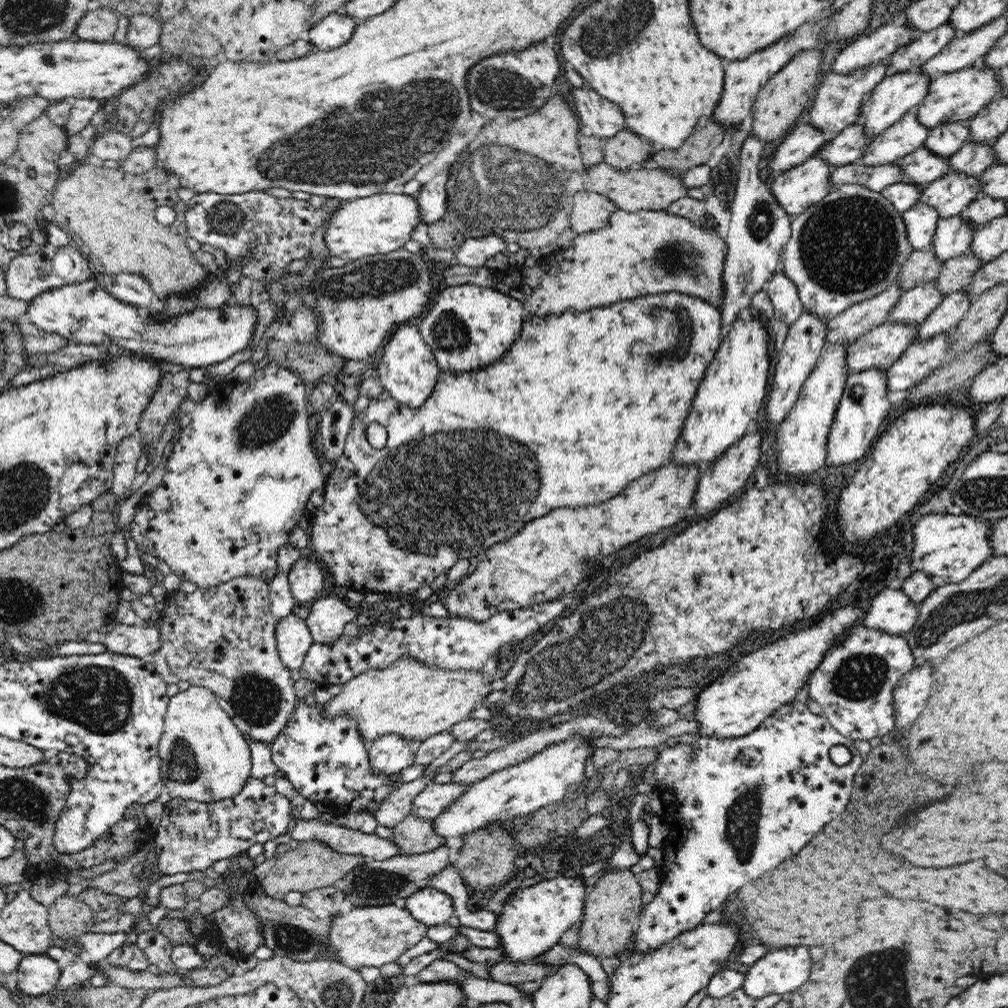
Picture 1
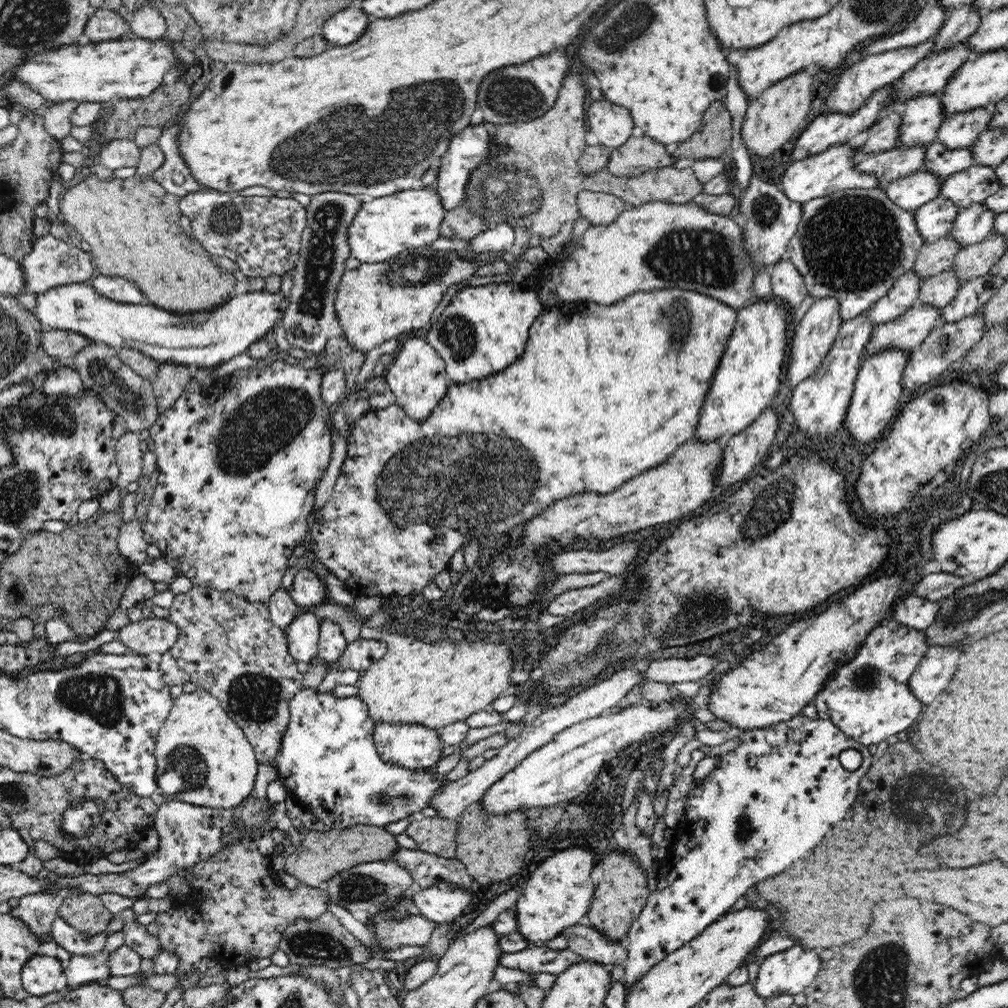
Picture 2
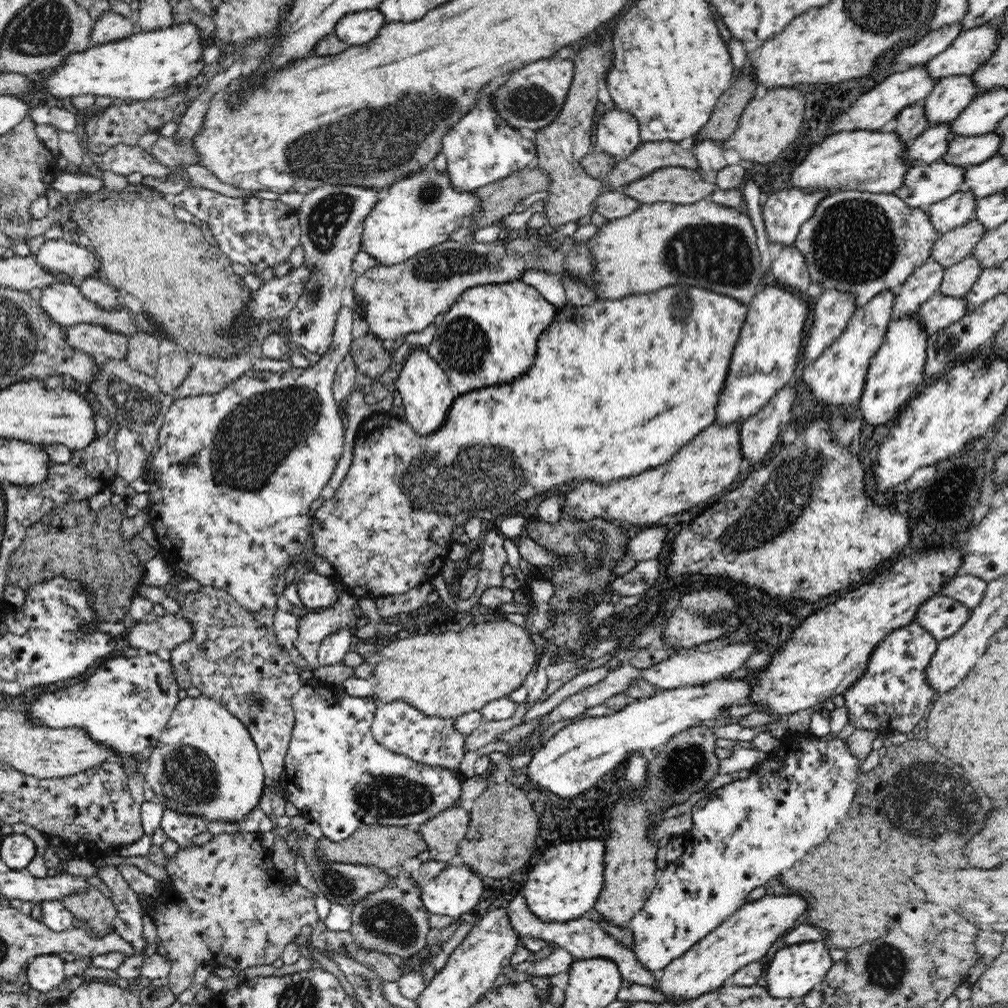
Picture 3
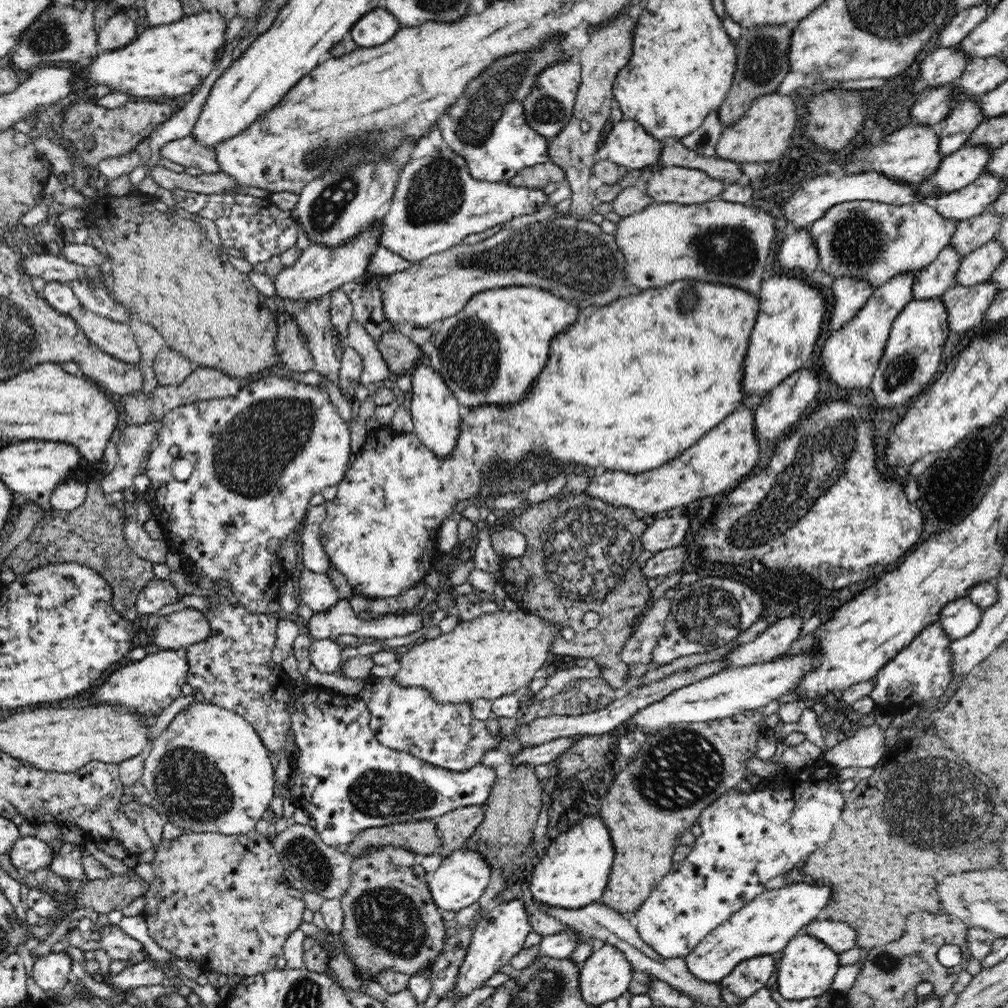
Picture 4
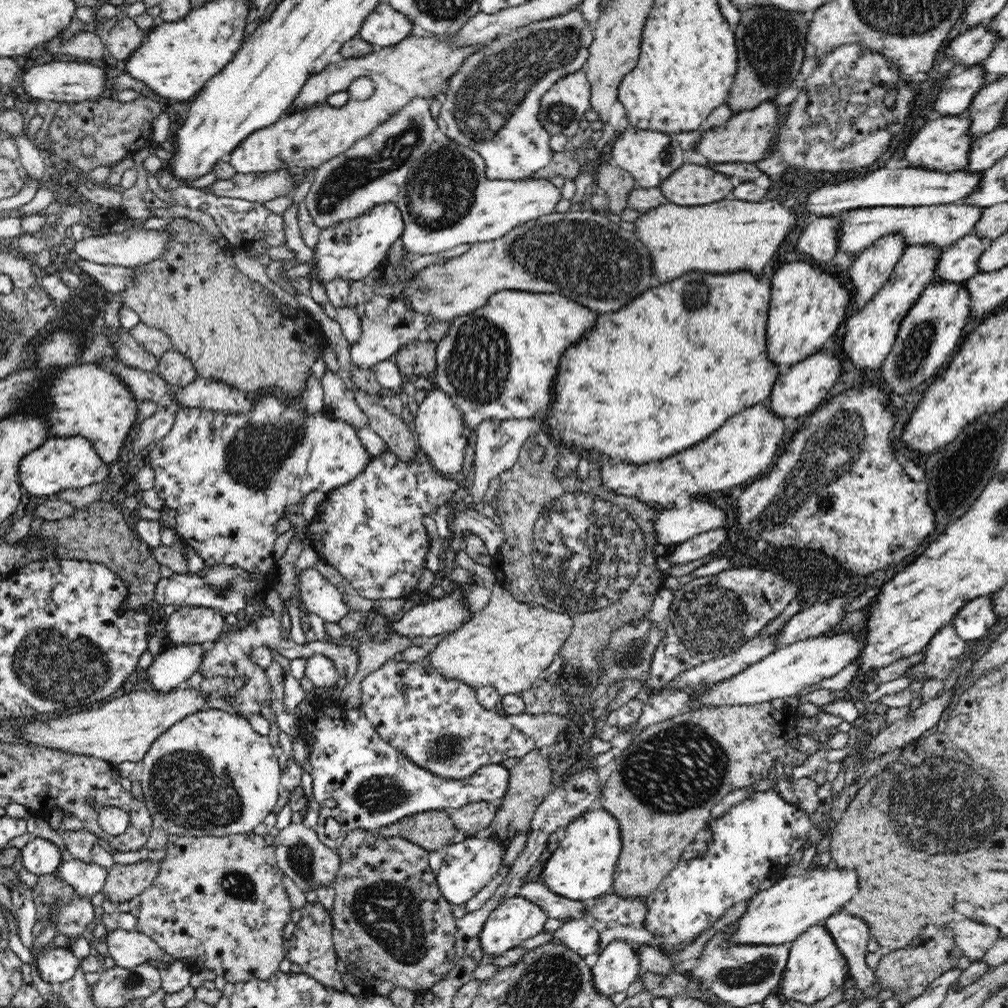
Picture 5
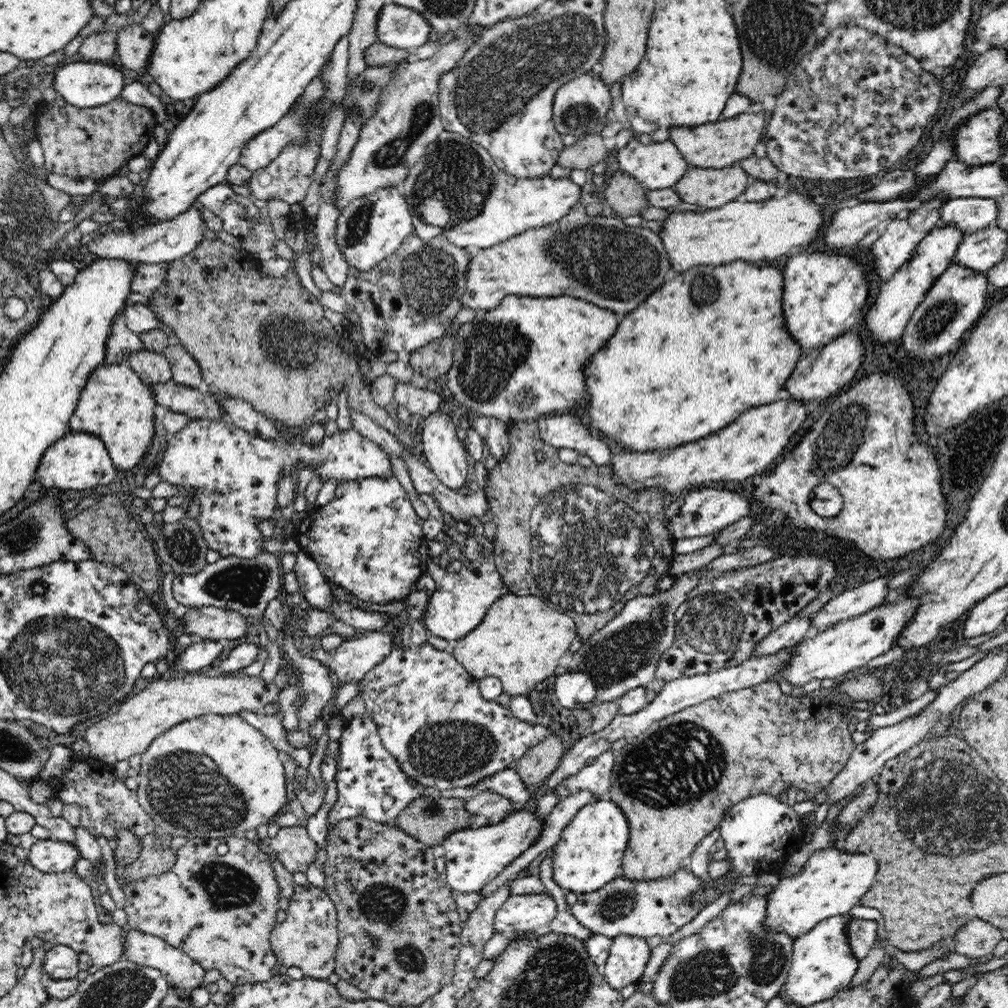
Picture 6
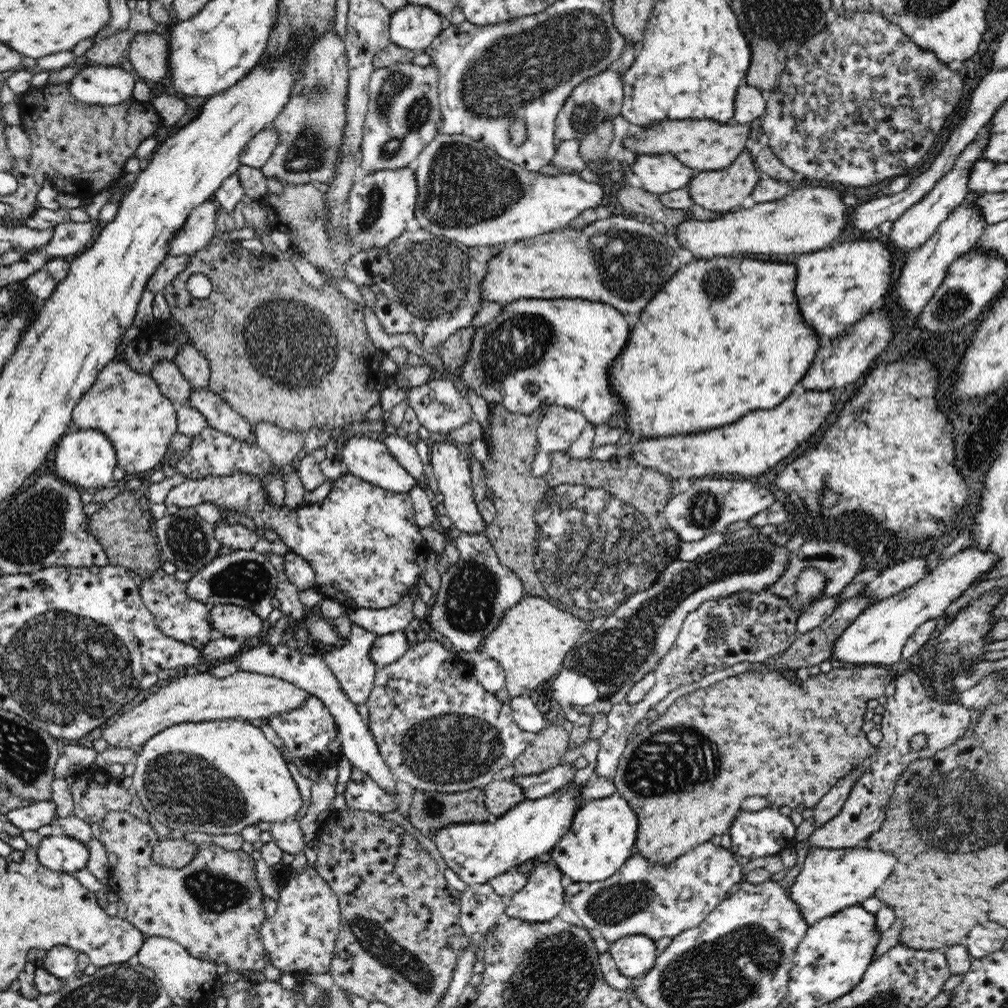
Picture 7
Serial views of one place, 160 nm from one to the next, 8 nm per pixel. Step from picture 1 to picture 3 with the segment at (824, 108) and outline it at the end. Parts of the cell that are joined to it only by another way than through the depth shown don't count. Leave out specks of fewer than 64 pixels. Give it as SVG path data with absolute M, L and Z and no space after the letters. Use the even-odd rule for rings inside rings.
M960 23L943 26L924 35L912 45L905 46L896 52L889 68L893 72L926 65L930 59L944 52L960 32Z

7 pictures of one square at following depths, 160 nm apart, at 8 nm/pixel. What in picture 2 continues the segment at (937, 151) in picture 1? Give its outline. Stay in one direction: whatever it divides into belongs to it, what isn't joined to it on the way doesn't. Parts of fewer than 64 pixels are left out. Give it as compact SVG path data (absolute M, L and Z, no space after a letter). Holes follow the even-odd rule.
M977 108L959 112L942 120L936 140L950 150L966 149L976 142L992 118L990 108Z

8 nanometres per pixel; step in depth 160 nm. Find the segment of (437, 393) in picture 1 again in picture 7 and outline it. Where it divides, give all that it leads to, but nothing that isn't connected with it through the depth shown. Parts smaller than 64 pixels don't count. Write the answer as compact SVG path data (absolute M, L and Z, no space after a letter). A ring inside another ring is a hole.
M724 257L712 260L687 260L685 259L676 276L664 284L664 288L650 300L650 304L642 310L640 320L632 326L628 332L628 340L622 348L622 352L608 368L608 389L612 389L614 395L620 397L622 403L622 418L624 418L624 430L628 433L639 434L641 439L655 439L658 437L671 437L682 434L694 434L694 432L706 432L712 428L720 428L736 422L746 412L760 410L762 408L774 408L780 404L786 396L792 394L794 384L800 382L800 378L807 374L816 350L820 348L818 336L804 326L804 320L800 316L800 308L796 304L794 296L794 284L796 284L796 266L794 264L778 264L774 262L758 262L748 257ZM343 472L343 476L335 482L326 498L319 503L304 504L296 510L289 510L286 506L274 508L266 494L260 479L246 473L236 473L225 477L186 479L169 491L163 503L166 507L184 508L202 502L216 502L224 508L230 508L232 512L251 517L256 523L257 534L261 534L264 528L272 528L293 553L302 556L312 565L317 582L316 590L326 598L338 598L346 609L383 609L394 606L422 578L425 559L432 550L416 524L416 512L409 493L384 490L350 472Z

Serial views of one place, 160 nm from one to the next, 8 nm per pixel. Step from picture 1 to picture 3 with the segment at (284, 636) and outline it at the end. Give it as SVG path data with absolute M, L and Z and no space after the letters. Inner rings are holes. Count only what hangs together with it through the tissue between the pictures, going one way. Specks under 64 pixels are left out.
M339 593L338 600L331 608L322 612L310 612L299 618L298 636L294 642L294 649L308 663L311 670L320 666L318 651L322 640L340 630L340 628L355 629L359 616L354 607L355 598L350 593Z

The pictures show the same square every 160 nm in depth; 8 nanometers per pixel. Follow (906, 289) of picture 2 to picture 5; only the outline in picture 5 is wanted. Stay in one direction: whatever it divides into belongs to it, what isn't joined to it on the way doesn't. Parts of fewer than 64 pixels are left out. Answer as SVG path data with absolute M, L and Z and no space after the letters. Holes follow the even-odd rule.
M968 234L948 247L938 260L934 283L962 283L977 275L978 260L981 253L991 244L983 242L978 236Z

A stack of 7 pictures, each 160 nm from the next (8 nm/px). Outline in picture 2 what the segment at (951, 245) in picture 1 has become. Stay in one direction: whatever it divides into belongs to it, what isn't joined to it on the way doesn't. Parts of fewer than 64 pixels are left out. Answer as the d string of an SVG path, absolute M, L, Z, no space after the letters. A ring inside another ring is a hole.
M982 203L973 204L956 214L950 236L955 239L961 250L978 244L993 233L994 216L995 214Z

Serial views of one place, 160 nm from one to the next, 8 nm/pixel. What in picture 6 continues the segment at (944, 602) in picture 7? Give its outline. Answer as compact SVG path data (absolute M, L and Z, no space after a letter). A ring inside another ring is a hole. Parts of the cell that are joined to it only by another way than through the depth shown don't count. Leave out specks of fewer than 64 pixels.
M906 597L899 602L880 605L866 614L840 621L824 632L807 634L790 649L790 658L782 664L782 668L774 676L770 676L769 680L778 685L784 681L792 687L804 686L811 680L824 680L825 678L836 680L854 668L863 668L868 660L876 658L892 648L892 644L894 644L896 636L902 632L904 624L908 624L908 620L912 620L916 604L918 604L916 599Z

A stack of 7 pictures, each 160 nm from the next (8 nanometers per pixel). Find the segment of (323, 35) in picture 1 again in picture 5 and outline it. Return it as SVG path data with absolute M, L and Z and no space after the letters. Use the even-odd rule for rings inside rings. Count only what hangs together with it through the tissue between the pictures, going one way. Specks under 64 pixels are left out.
M382 2L364 20L359 34L376 48L388 47L411 36L412 26L406 15L394 10L388 2Z

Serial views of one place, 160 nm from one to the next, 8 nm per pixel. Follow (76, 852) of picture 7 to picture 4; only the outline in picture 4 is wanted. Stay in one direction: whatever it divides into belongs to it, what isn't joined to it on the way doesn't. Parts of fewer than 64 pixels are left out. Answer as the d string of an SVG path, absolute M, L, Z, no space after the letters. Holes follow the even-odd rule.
M35 836L16 838L8 852L11 863L21 871L36 872L49 867L55 856L49 844Z

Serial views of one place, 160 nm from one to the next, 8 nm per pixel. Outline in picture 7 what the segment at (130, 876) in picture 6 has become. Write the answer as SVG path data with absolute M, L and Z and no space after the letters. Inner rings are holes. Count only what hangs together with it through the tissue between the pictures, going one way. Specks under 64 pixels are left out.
M178 834L172 838L160 839L153 847L151 860L153 864L166 868L184 868L193 859L199 846L182 839Z

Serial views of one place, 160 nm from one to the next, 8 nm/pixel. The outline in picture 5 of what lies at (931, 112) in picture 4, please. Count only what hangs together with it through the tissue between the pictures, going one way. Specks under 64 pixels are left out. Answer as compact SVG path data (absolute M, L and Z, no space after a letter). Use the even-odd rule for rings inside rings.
M981 64L953 72L942 83L936 99L932 102L935 117L956 117L963 113L970 106L975 92L985 85Z

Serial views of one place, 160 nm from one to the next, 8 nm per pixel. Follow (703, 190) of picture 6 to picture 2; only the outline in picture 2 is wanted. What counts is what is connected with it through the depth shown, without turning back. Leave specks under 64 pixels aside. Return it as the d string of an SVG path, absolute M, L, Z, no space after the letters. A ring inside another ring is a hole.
M568 72L563 80L556 102L552 104L550 110L546 110L540 118L530 120L530 122L508 122L508 124L486 124L486 121L478 122L478 127L484 127L490 134L492 152L486 160L476 166L466 182L464 188L464 198L461 204L468 211L472 211L476 217L484 219L484 223L489 229L496 224L508 223L514 230L526 227L531 236L539 236L540 239L550 237L560 231L561 225L571 217L579 216L576 207L576 194L580 190L594 192L606 192L620 197L628 208L637 207L650 201L660 201L672 204L690 203L692 198L702 193L702 183L694 176L692 168L677 169L668 166L659 169L652 169L636 177L619 178L607 169L596 172L581 171L574 162L580 160L583 152L587 149L584 144L584 134L586 134L586 118L584 115L584 98L586 98L586 84L578 72Z

